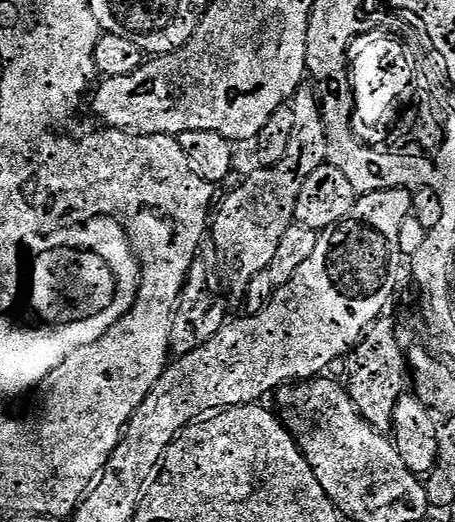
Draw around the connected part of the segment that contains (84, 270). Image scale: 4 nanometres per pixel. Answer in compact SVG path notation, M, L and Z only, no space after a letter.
M76 248L76 254L62 254L58 258L48 258L48 256L42 256L42 262L38 266L34 266L34 258L26 252L26 274L24 274L24 310L30 310L30 316L38 316L40 322L74 322L76 318L76 312L78 312L78 306L84 306L84 304L100 304L104 298L110 298L110 290L114 288L114 270L108 270L108 266L104 262L96 262L96 256L78 256L78 248Z

